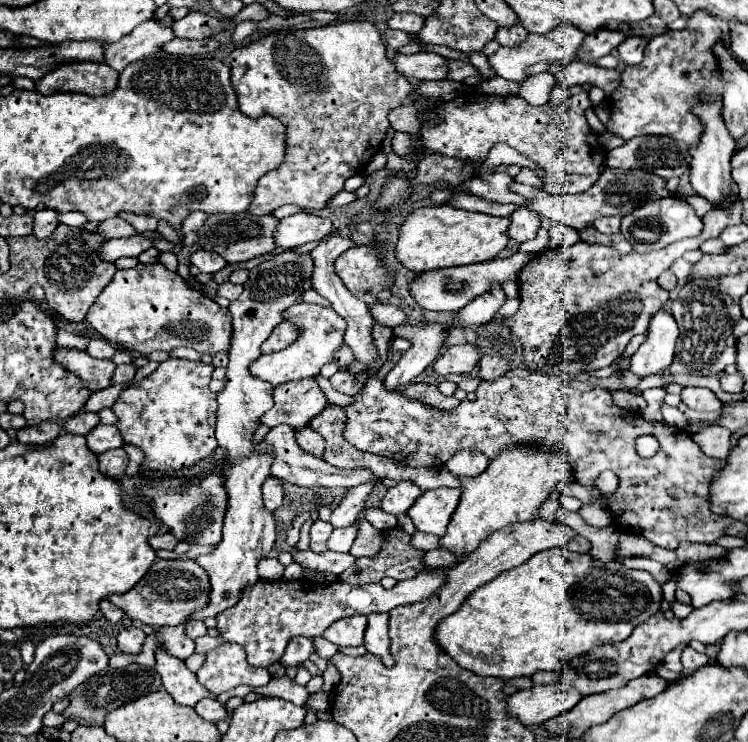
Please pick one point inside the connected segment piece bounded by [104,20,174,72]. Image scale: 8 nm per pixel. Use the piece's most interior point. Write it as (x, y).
(146, 39)

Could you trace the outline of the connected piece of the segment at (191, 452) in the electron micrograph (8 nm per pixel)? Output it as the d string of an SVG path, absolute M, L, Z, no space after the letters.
M168 358L150 376L134 382L120 394L112 410L118 416L116 426L120 428L124 442L144 452L144 460L138 472L140 476L144 472L168 472L168 470L180 470L180 468L194 466L196 462L208 458L216 450L216 436L214 436L216 394L208 388L212 380L212 370L214 370L212 364Z

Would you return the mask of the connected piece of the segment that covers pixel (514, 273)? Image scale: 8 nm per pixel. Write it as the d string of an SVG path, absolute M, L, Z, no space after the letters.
M516 252L510 258L496 258L488 260L482 264L466 264L466 266L456 266L456 268L442 268L442 270L430 270L420 274L412 284L410 292L416 298L416 302L426 308L426 310L448 310L448 312L458 312L464 308L468 302L472 302L476 296L488 292L494 284L502 286L504 282L518 282L520 268L532 260L530 252Z

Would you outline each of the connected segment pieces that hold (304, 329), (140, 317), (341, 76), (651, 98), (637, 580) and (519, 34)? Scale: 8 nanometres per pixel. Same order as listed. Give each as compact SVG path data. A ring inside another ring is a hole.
M296 302L288 312L284 312L284 320L296 324L298 338L284 350L276 354L260 356L252 366L250 372L258 376L260 380L270 382L272 386L290 382L290 380L302 380L316 376L320 368L328 362L334 362L334 354L344 346L344 332L346 332L346 320L332 312L332 306L320 306L310 302Z
M160 262L118 270L116 280L112 280L96 298L86 320L112 344L142 356L156 350L170 352L178 346L194 348L200 354L214 354L226 352L230 344L230 312L204 292L194 290L178 272L168 270Z
M368 20L272 32L248 46L234 48L228 60L240 110L250 118L272 114L284 122L288 132L286 160L258 180L254 202L248 208L250 214L270 214L284 204L296 204L308 210L324 208L326 202L342 190L344 182L360 174L370 158L380 152L382 140L390 128L388 112L416 96L416 88L388 62L380 32Z
M696 12L688 18L684 30L670 30L662 36L654 36L644 48L644 60L634 66L626 66L622 82L610 96L612 120L606 128L624 140L642 134L670 136L686 144L698 144L704 124L692 112L692 108L706 98L706 92L724 94L724 80L718 68L712 46L720 42L722 32L714 24L714 16L708 12Z
M552 548L552 550L544 550L544 552L536 554L536 556L532 556L532 558L530 558L528 562L524 562L522 566L516 566L516 568L512 568L512 570L502 572L502 574L496 576L494 580L490 580L488 584L484 584L484 586L480 586L476 592L472 592L472 594L464 600L464 604L462 604L454 614L450 614L448 618L444 618L444 620L436 626L436 640L440 642L440 646L442 646L462 668L466 668L466 670L470 670L470 672L474 672L474 674L478 674L478 676L496 676L496 678L510 680L510 678L516 678L516 676L532 676L536 670L554 670L554 672L558 672L558 670L562 670L572 658L586 654L586 652L592 650L594 646L612 644L612 642L622 642L622 640L626 640L626 638L632 634L632 630L634 630L638 624L642 624L642 622L646 622L650 616L658 614L658 612L662 610L660 606L662 606L662 586L660 586L660 582L658 582L650 572L646 572L646 570L632 570L632 568L624 568L624 566L620 566L620 568L600 568L600 566L594 566L594 564L592 564L592 556L590 556L590 554L576 554L576 552L570 552L570 550L566 550L566 548ZM556 556L562 558L560 562L566 564L566 570L562 568L562 570L558 572L558 562L554 562L554 560L558 560ZM578 560L584 562L584 564L582 564L582 570L576 570Z
M516 24L514 28L498 28L498 32L496 32L498 44L500 46L508 46L508 48L520 46L526 36L528 36L528 32L520 24Z

